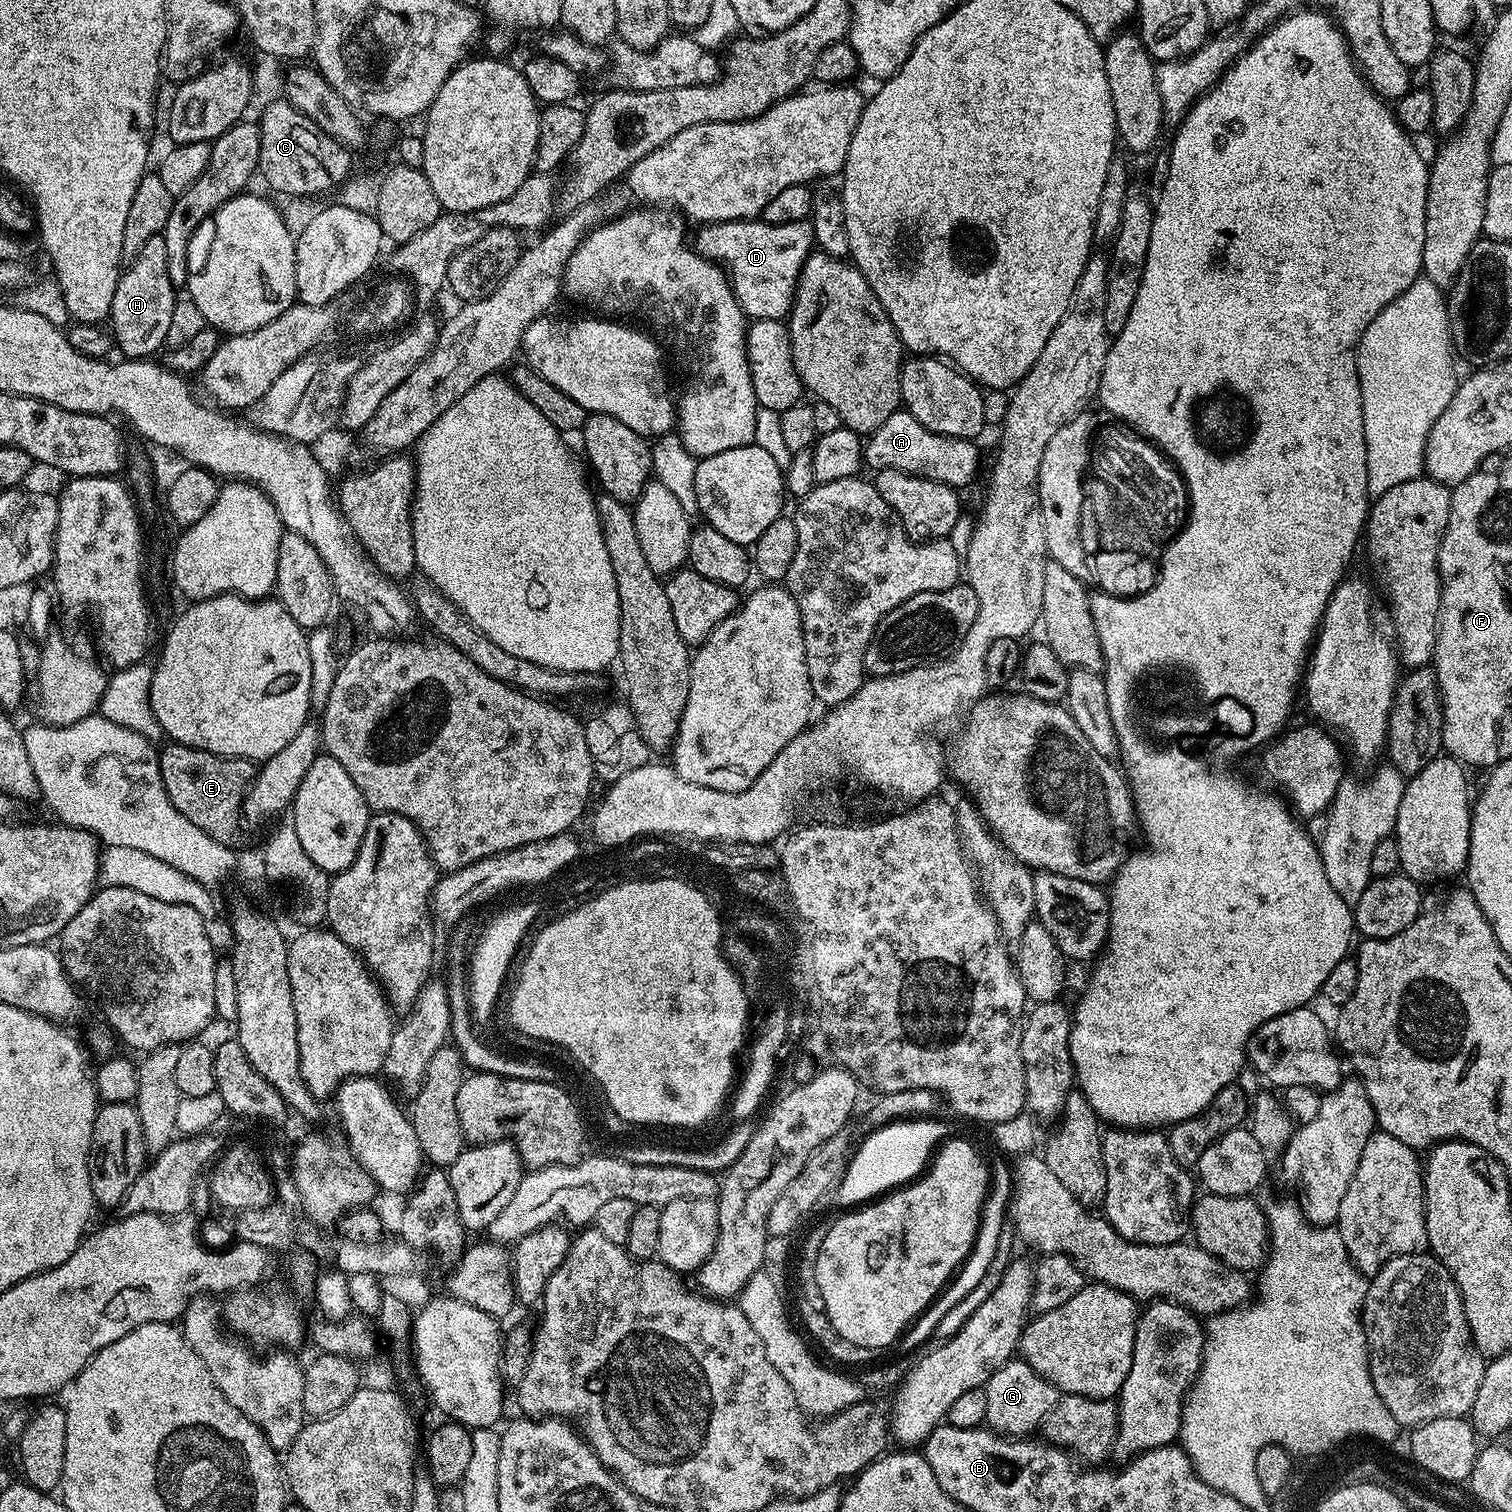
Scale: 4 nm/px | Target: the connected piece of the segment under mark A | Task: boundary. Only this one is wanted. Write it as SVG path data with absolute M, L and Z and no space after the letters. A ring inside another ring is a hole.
M901 410L890 414L890 418L886 418L886 422L882 422L882 426L878 426L878 430L874 430L864 440L864 464L872 467L873 473L893 468L911 476L930 478L951 488L964 490L980 468L980 452L976 446L976 440L934 434L926 430L926 426L922 426L914 414Z

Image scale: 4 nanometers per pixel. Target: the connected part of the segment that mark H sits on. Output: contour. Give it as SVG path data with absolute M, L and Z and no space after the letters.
M163 235L149 238L138 258L134 258L121 271L118 278L118 286L114 290L114 302L112 303L112 315L110 317L110 331L114 337L114 344L117 349L121 348L123 355L128 358L152 358L156 351L167 345L166 333L170 330L170 317L174 314L174 306L178 299L178 290L170 282L168 263L166 262L166 242Z

